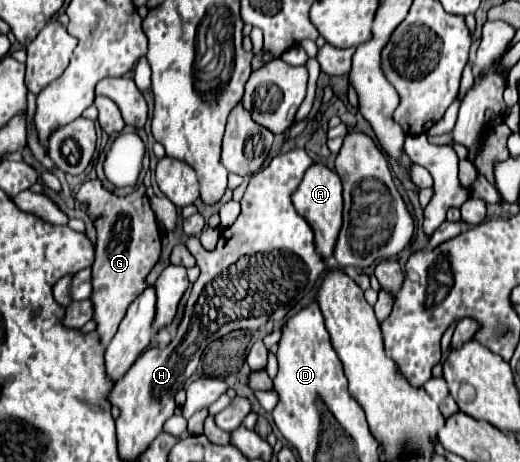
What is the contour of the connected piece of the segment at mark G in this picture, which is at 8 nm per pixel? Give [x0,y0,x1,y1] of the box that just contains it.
[78,179,162,343]

